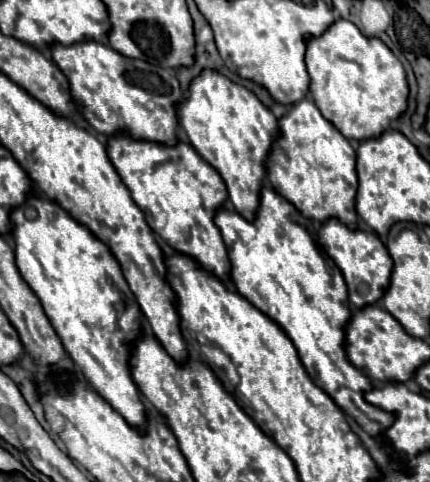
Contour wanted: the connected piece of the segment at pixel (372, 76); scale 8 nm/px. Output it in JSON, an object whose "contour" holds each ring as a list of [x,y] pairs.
{"contour":[[[337,19],[319,37],[307,35],[309,91],[321,115],[347,139],[379,137],[407,107],[407,81],[399,59],[377,37],[365,37],[351,21]]]}

